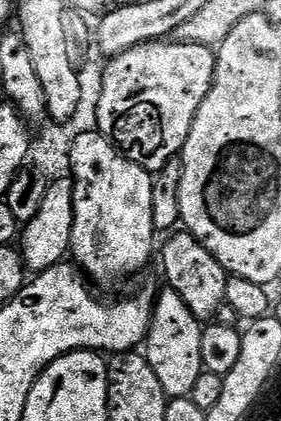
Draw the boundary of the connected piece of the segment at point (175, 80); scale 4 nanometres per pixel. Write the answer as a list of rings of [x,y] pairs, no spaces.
[[[175,41],[141,43],[113,56],[102,75],[102,92],[98,95],[97,130],[118,146],[123,153],[145,171],[157,173],[169,159],[181,152],[188,141],[196,113],[208,97],[214,80],[215,52],[204,45]]]

